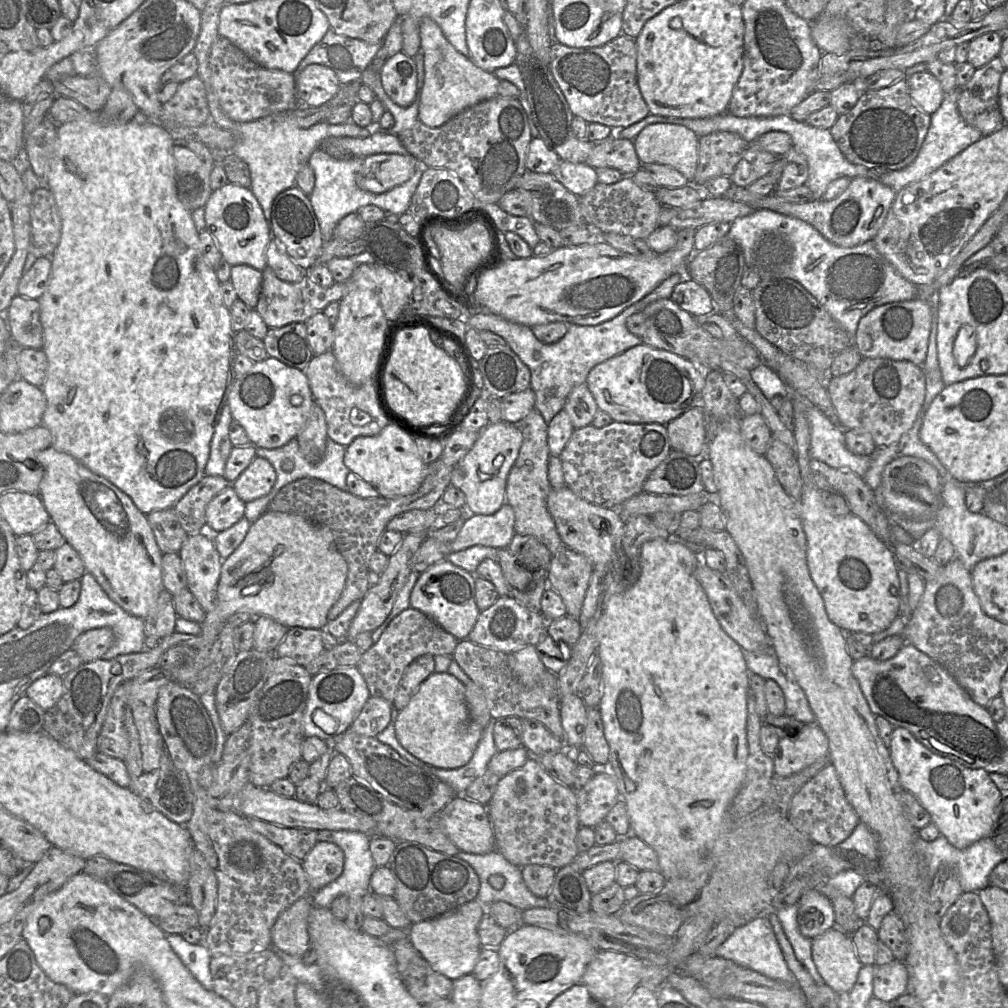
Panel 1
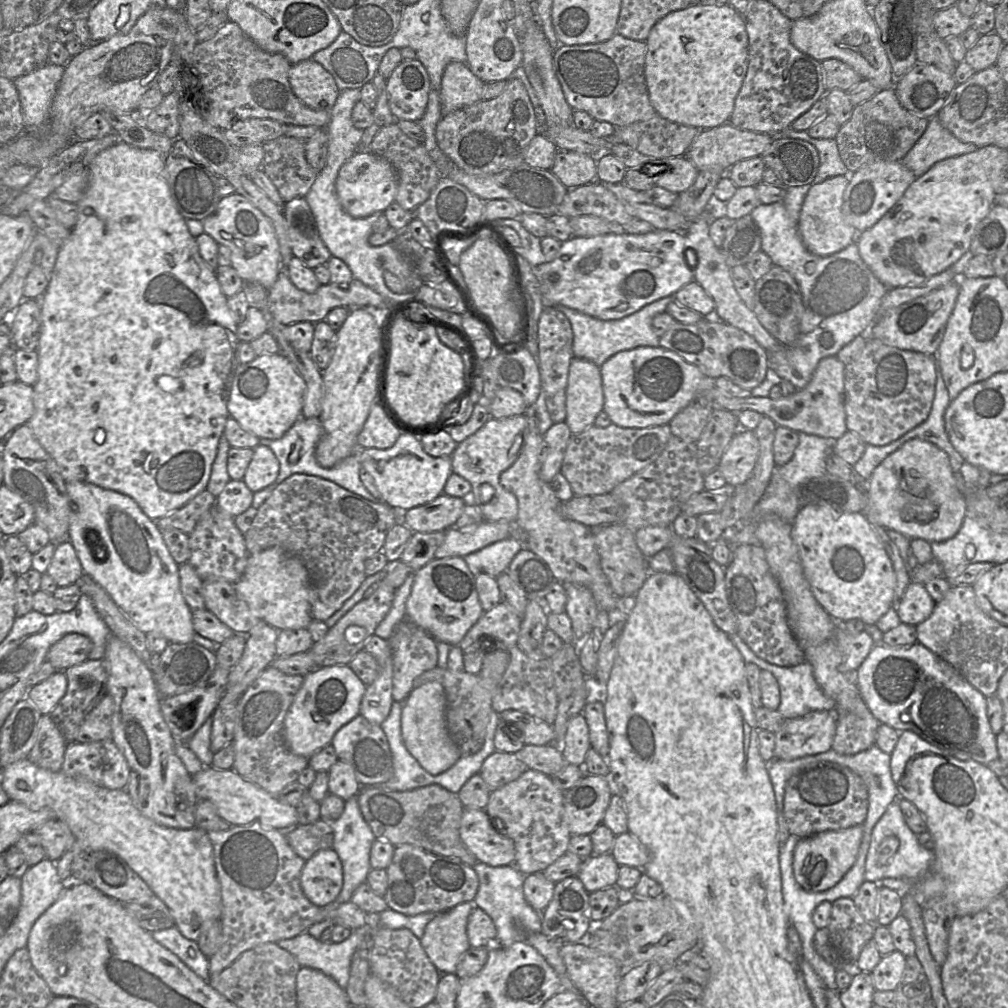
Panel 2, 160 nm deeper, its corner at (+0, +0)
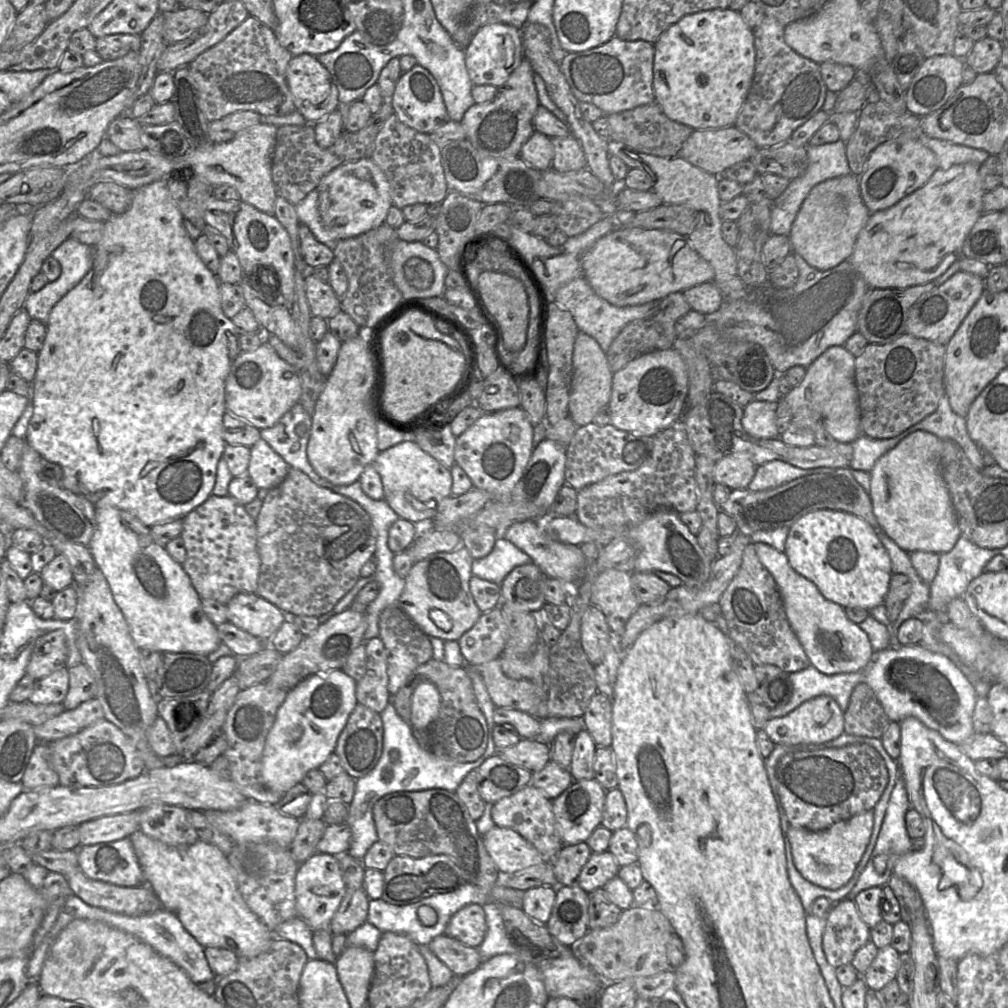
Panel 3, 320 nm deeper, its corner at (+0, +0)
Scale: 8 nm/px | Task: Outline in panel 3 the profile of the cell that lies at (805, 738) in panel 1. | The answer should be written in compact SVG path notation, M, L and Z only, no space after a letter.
M819 695L802 703L784 717L769 719L763 730L774 744L821 744L836 739L844 733L844 711L832 697Z

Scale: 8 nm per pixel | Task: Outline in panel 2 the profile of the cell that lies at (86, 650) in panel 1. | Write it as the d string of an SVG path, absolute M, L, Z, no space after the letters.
M70 633L50 647L46 660L56 671L64 671L87 660L91 650L92 642L88 637Z

